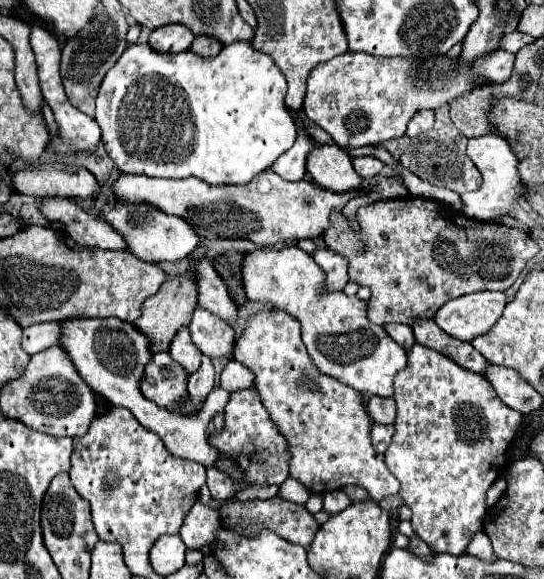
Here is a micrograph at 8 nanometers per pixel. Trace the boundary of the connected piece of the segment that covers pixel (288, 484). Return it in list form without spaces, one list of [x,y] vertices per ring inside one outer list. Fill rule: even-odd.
[[[289,476],[289,478],[279,486],[279,496],[285,498],[285,500],[291,500],[291,502],[295,502],[295,504],[305,504],[307,498],[309,498],[309,490],[307,490],[301,482],[297,482],[295,478]]]

